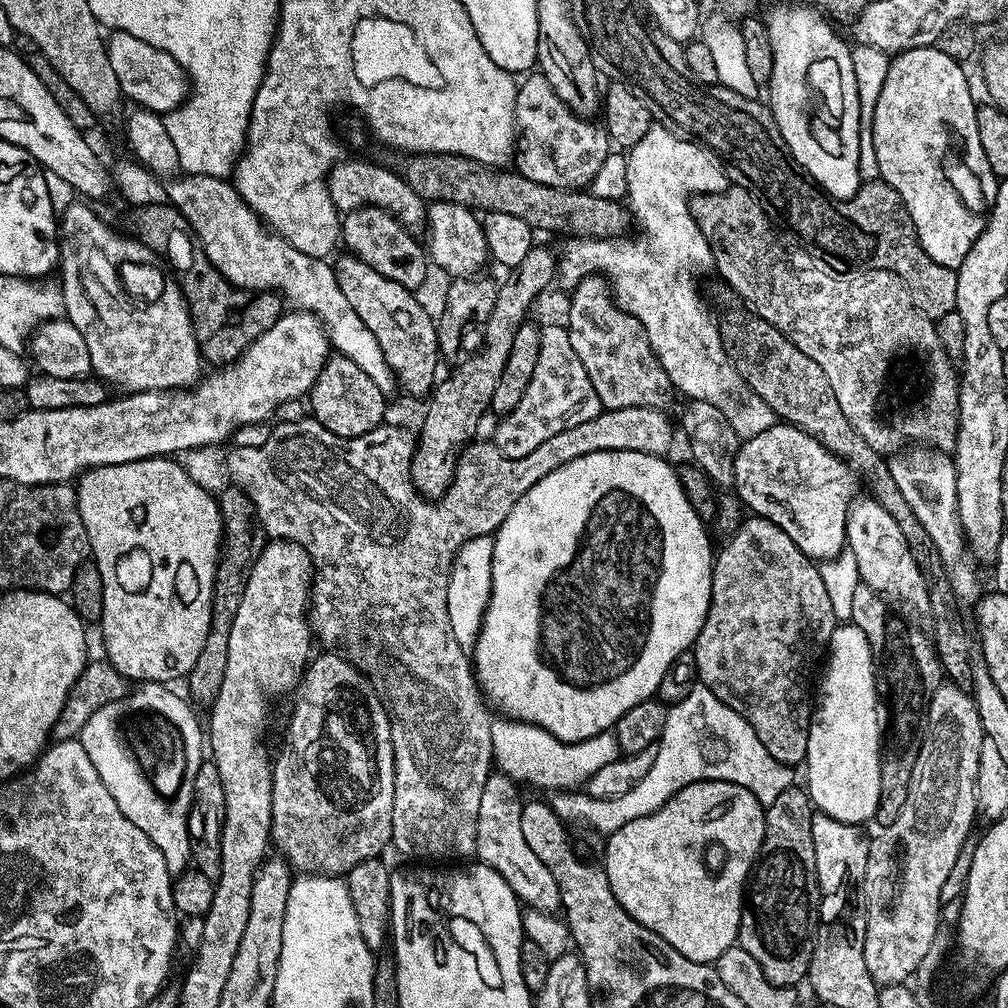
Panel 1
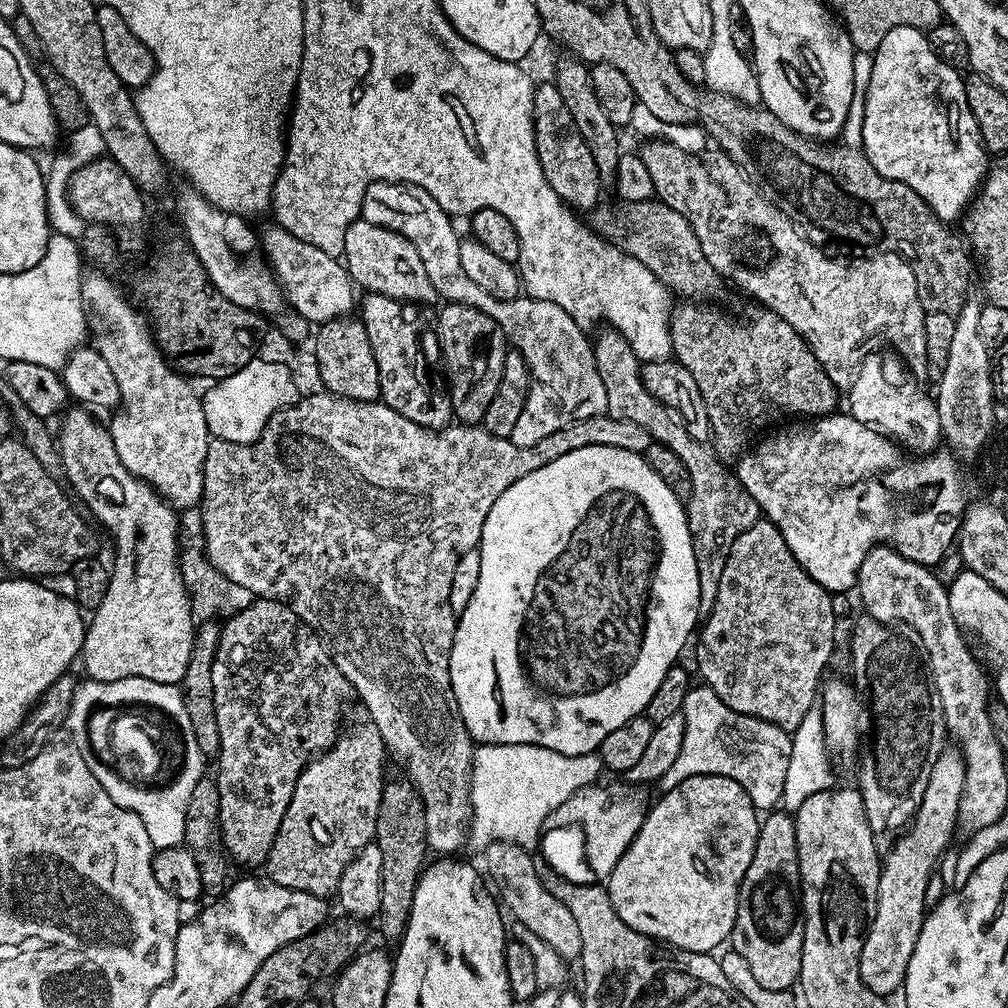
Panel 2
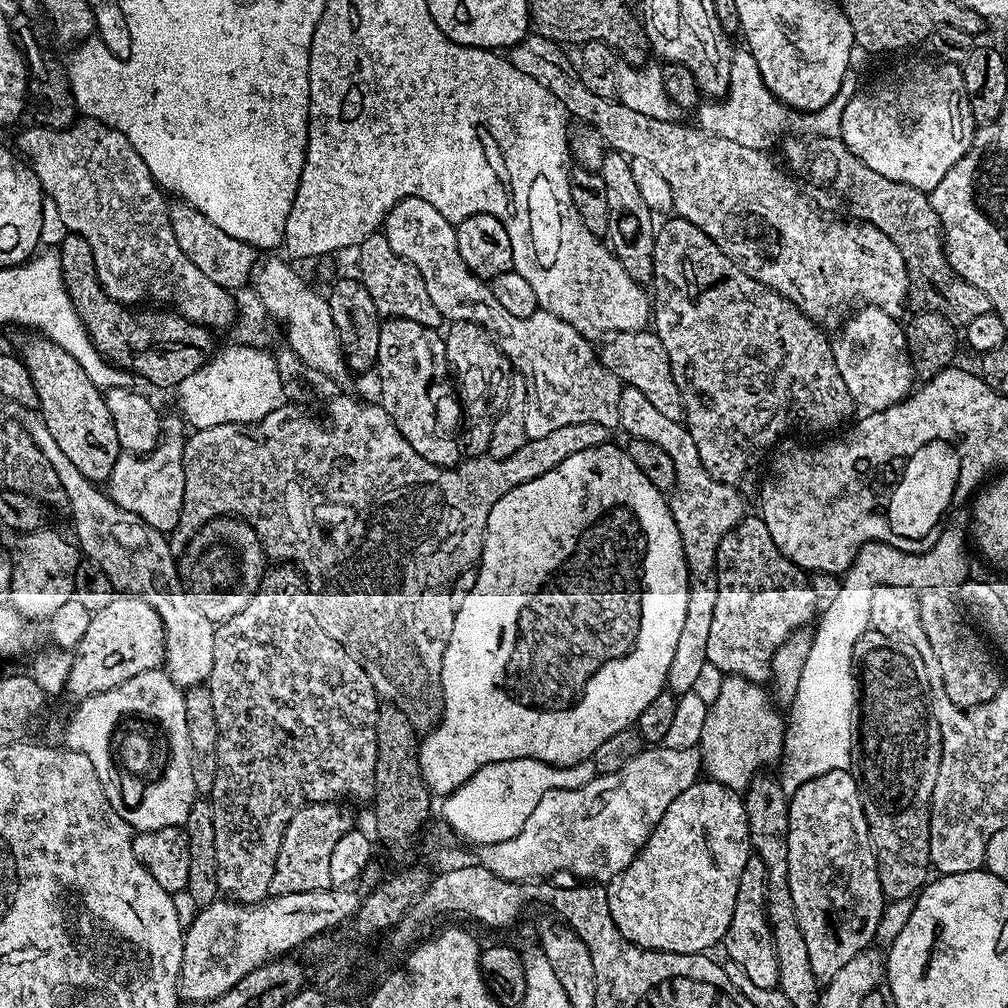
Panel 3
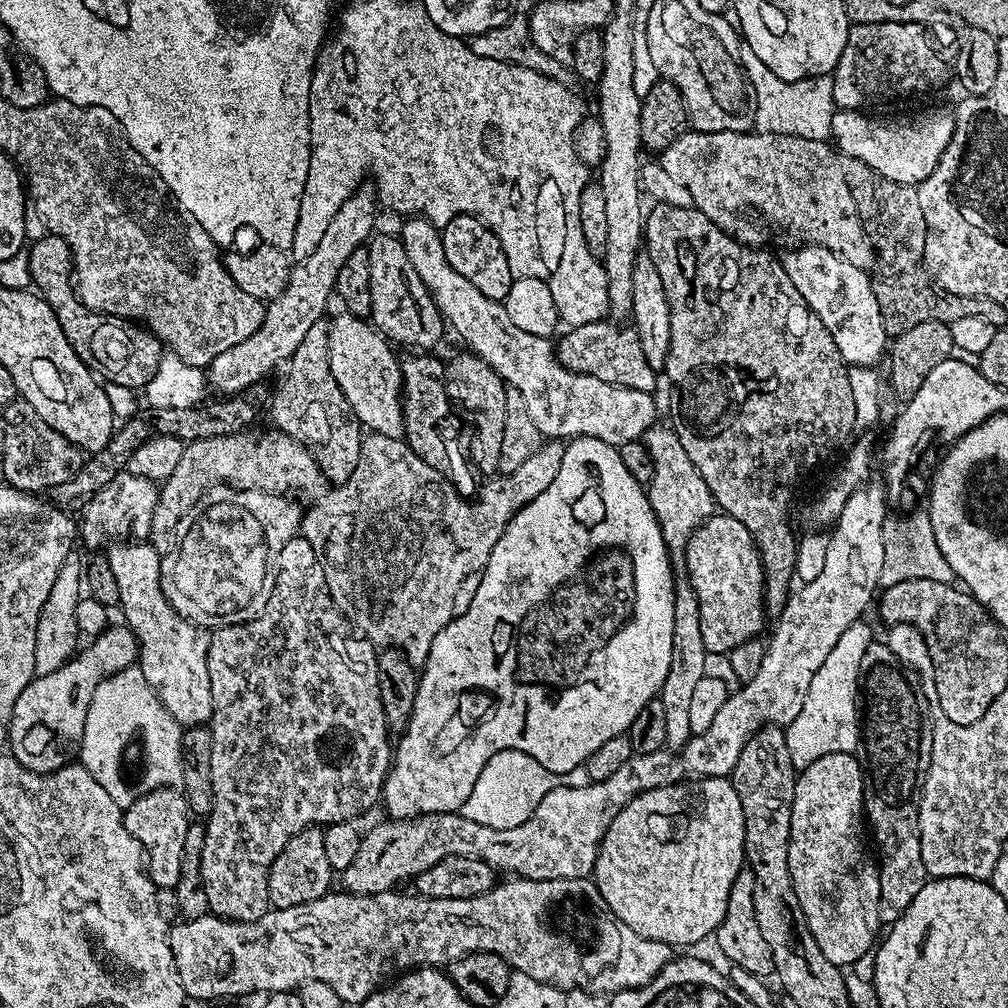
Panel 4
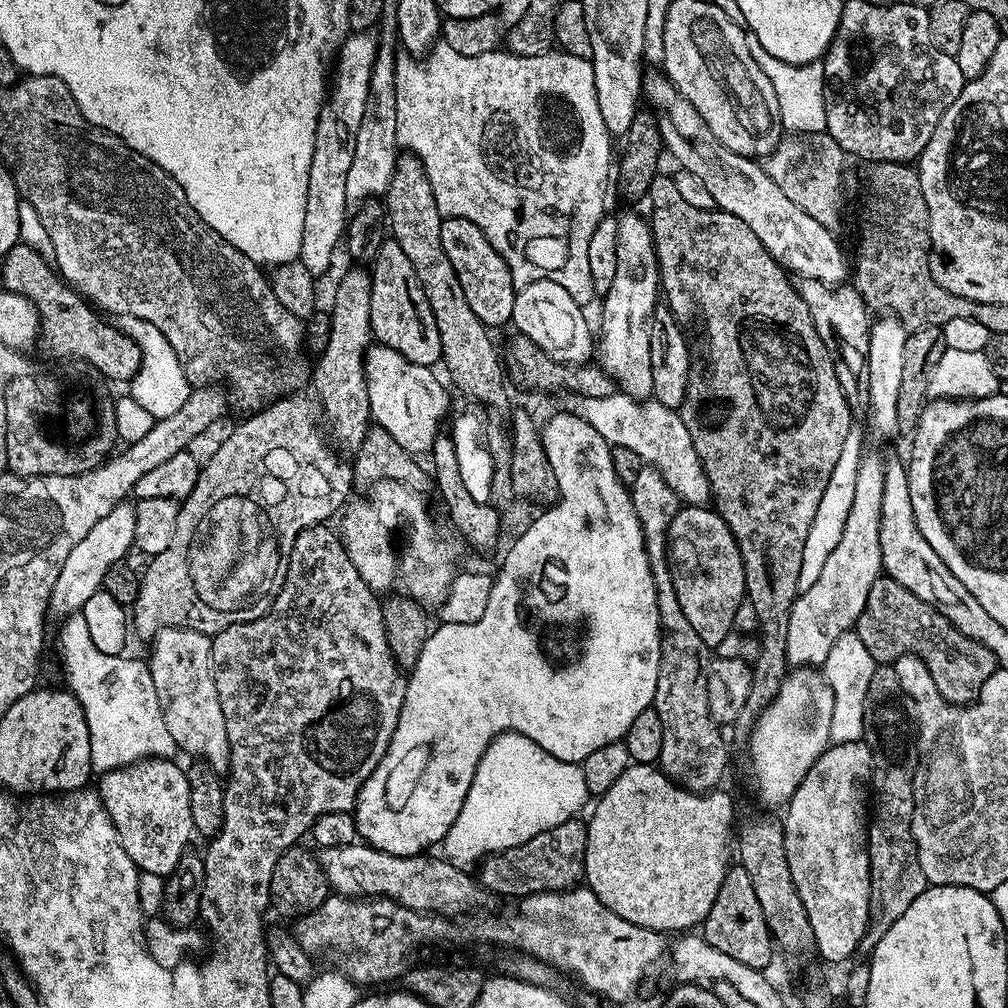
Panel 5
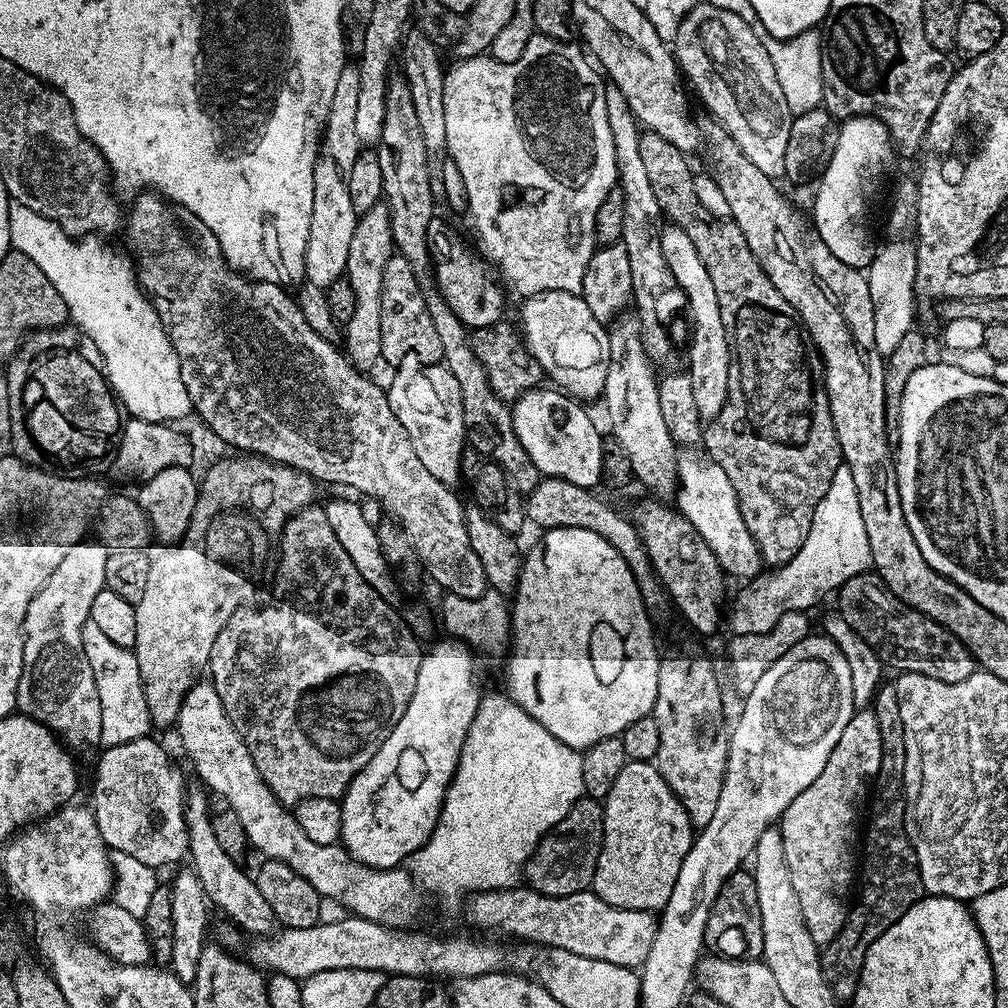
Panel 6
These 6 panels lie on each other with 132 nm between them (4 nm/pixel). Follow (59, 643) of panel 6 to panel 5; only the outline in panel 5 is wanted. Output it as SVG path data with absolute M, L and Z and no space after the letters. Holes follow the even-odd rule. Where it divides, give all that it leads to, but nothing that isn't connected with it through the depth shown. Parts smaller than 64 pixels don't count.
M121 502L114 506L114 510L110 510L110 514L106 514L106 518L101 518L96 525L94 525L94 530L90 530L90 534L86 534L86 538L82 538L82 542L78 542L78 546L74 546L74 550L70 550L69 556L66 558L66 562L62 562L62 574L58 574L58 582L54 582L54 590L50 594L50 602L48 603L49 613L54 617L56 616L72 616L79 613L86 606L86 602L90 599L90 594L94 594L95 592L101 591L104 587L104 568L100 566L107 566L113 564L114 562L118 562L119 560L125 559L129 554L128 551L133 551L136 535L134 534L134 522L136 521L136 504L132 502Z

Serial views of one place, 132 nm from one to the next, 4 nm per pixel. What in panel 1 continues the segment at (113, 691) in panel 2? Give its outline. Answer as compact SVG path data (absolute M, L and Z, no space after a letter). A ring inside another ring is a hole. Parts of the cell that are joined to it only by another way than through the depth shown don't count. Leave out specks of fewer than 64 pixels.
M144 682L137 688L140 688L137 692L136 689L129 691L128 702L116 700L116 706L107 704L98 709L98 714L90 714L90 718L86 722L86 726L82 726L78 738L82 742L86 754L90 754L90 762L94 762L98 775L102 777L102 782L106 782L106 790L110 790L114 802L118 802L118 810L122 810L122 814L126 814L126 818L130 818L130 822L134 822L134 826L138 826L138 830L142 830L142 834L146 834L146 838L150 838L150 842L154 842L154 846L158 846L162 858L166 858L169 872L179 874L189 867L192 859L190 838L188 837L188 812L192 809L194 774L198 774L198 766L202 763L200 751L205 751L206 736L202 731L201 721L199 724L195 714L192 713L193 705L183 695L180 697L178 693L171 692L168 689L171 687L160 682ZM130 708L156 708L156 710L168 714L186 734L190 764L186 770L188 780L186 780L180 796L154 794L150 790L150 786L144 782L144 778L140 776L138 768L132 762L132 758L128 756L128 752L124 752L122 742L118 742L114 718L124 714Z

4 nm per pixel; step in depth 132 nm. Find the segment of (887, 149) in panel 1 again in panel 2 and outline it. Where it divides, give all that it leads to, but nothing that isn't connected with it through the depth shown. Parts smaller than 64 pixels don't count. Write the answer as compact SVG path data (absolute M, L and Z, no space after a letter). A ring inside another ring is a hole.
M894 26L886 38L877 46L875 52L871 53L873 58L873 69L870 73L869 86L865 91L864 117L862 118L862 151L864 157L882 174L891 180L900 180L914 194L918 194L930 206L930 210L939 220L952 222L952 219L959 217L972 203L983 179L988 175L990 167L990 153L985 150L982 142L982 134L978 130L978 122L974 122L974 114L970 114L970 106L966 102L966 90L964 89L965 77L957 69L951 68L930 46L927 35L919 28L910 26Z

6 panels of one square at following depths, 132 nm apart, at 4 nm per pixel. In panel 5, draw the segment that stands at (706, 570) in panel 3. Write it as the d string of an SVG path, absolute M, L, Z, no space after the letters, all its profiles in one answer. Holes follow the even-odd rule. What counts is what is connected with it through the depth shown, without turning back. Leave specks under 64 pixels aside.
M643 466L630 487L634 514L642 526L646 558L654 578L654 594L658 598L660 615L660 665L654 707L662 718L662 754L658 767L669 780L691 792L711 792L728 768L728 748L724 745L721 729L710 718L706 706L706 649L702 638L690 627L686 614L674 594L674 582L668 565L668 530L682 501L666 486L666 478L658 469Z

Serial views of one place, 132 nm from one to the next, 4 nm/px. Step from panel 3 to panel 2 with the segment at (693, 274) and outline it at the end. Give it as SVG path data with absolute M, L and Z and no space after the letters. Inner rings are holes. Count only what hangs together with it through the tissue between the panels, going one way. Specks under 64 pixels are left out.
M690 306L694 308L680 308L677 307L672 313L672 319L670 321L670 327L672 330L672 356L678 361L678 363L686 370L690 370L690 374L694 378L694 382L698 382L698 390L702 390L702 398L706 402L706 414L708 415L708 421L712 427L710 433L711 443L714 445L715 451L719 453L721 457L736 458L741 455L749 447L748 439L763 426L768 420L768 412L785 412L786 415L792 416L788 418L819 418L826 416L837 411L836 408L836 395L838 395L838 389L835 384L832 383L827 374L824 372L824 368L818 362L818 358L809 348L806 341L797 334L794 330L794 326L790 326L790 322L786 322L780 316L775 316L773 312L767 310L760 310L760 313L753 318L749 324L735 324L732 320L727 320L724 316L719 316L715 312L715 307L712 306Z

